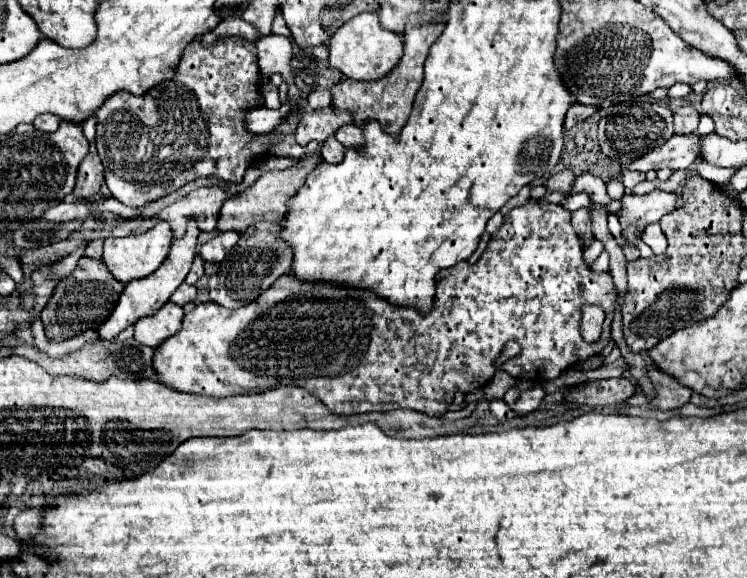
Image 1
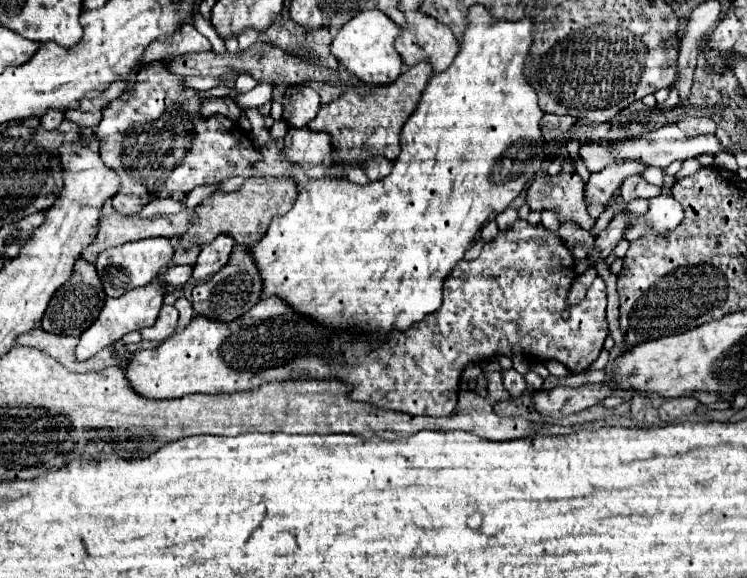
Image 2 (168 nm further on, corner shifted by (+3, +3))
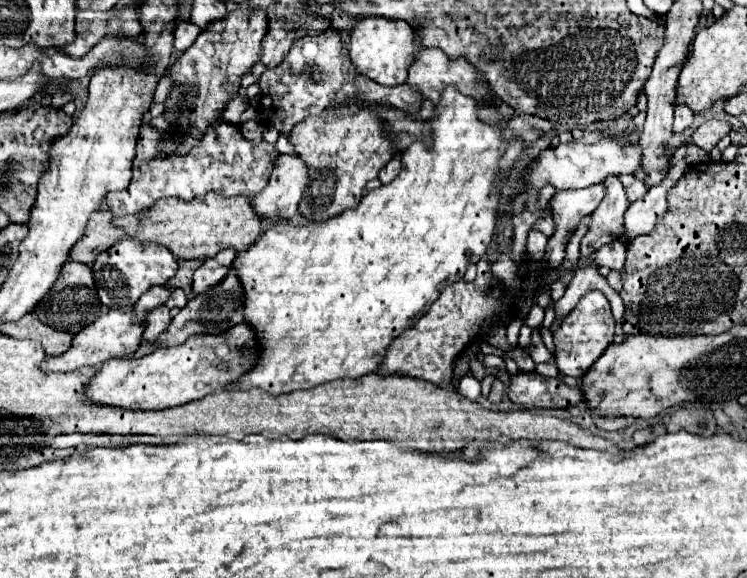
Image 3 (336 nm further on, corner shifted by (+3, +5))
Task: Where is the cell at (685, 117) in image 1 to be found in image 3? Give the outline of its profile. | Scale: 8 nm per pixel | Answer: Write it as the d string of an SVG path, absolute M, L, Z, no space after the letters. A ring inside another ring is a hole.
M709 120L703 126L699 126L693 132L693 142L703 148L703 150L711 150L713 146L717 146L717 142L727 136L731 132L731 124L727 120Z

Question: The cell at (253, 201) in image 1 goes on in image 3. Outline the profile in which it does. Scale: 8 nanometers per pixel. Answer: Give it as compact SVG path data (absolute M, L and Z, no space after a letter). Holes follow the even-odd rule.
M203 194L185 202L181 198L165 198L153 208L117 216L113 226L121 226L127 238L137 242L155 242L165 246L179 260L205 260L223 248L247 250L261 236L261 220L253 212L245 196L225 198L221 194Z

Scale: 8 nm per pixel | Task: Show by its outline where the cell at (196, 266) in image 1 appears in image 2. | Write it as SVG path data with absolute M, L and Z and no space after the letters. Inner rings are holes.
M187 264L185 266L169 266L163 280L173 290L177 286L183 286L191 278L191 272L193 272L193 266L187 266Z

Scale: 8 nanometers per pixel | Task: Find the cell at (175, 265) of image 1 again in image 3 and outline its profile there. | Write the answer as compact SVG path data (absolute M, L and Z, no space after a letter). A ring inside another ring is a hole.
M115 308L115 310L103 312L93 324L85 326L79 334L75 334L73 344L65 354L45 358L45 362L41 364L41 370L45 374L69 372L69 370L81 368L81 366L99 366L111 358L123 358L127 354L133 354L139 348L141 334L143 334L143 324L133 324L133 312L131 310Z

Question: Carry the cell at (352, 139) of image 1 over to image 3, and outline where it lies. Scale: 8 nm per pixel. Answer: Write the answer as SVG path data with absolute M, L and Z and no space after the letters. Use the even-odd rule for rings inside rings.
M393 158L381 172L379 172L379 180L383 184L389 184L393 178L397 178L397 174L401 172L401 160L399 158Z

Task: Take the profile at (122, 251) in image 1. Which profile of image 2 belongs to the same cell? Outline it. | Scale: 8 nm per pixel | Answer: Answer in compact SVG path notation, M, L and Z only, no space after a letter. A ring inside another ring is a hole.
M159 236L159 238L129 242L129 244L121 244L117 248L105 250L103 254L99 254L95 266L97 266L99 278L103 282L105 294L111 296L111 298L117 298L117 296L125 294L131 288L149 284L161 272L161 268L165 268L169 264L171 256L173 256L173 248L171 248L169 240Z

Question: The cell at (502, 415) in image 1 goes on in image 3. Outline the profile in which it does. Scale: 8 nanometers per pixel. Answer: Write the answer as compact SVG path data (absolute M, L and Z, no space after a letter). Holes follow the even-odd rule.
M516 318L512 320L511 323L509 323L508 326L506 327L507 341L509 342L511 349L518 347L519 332L523 324L524 324L523 319Z

